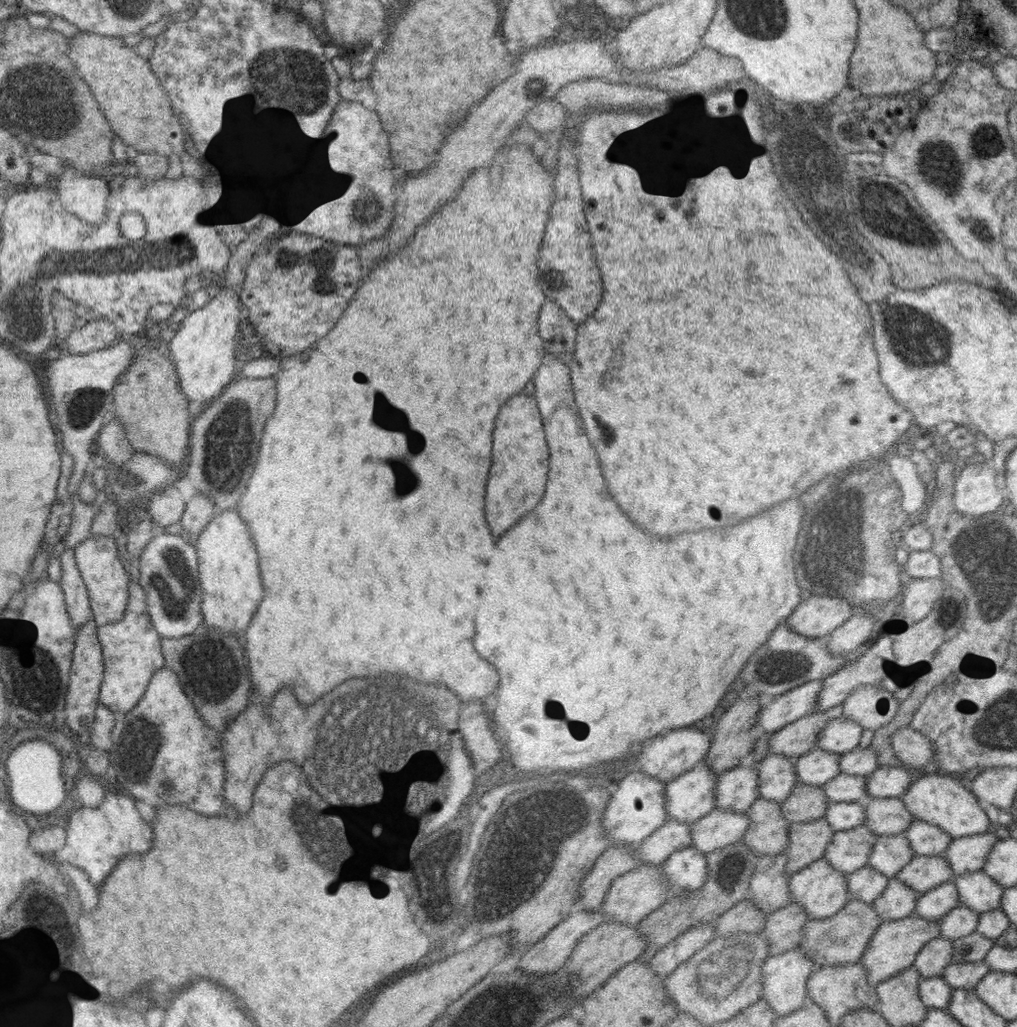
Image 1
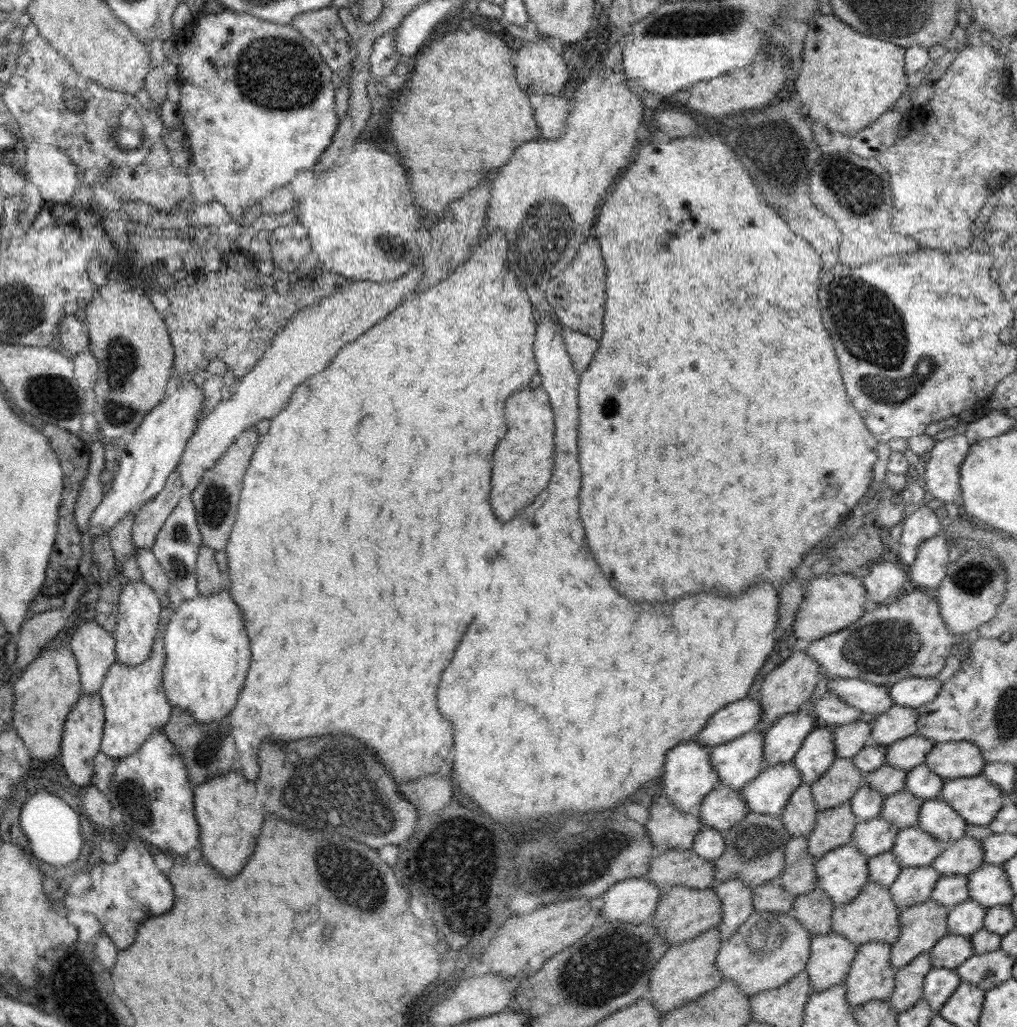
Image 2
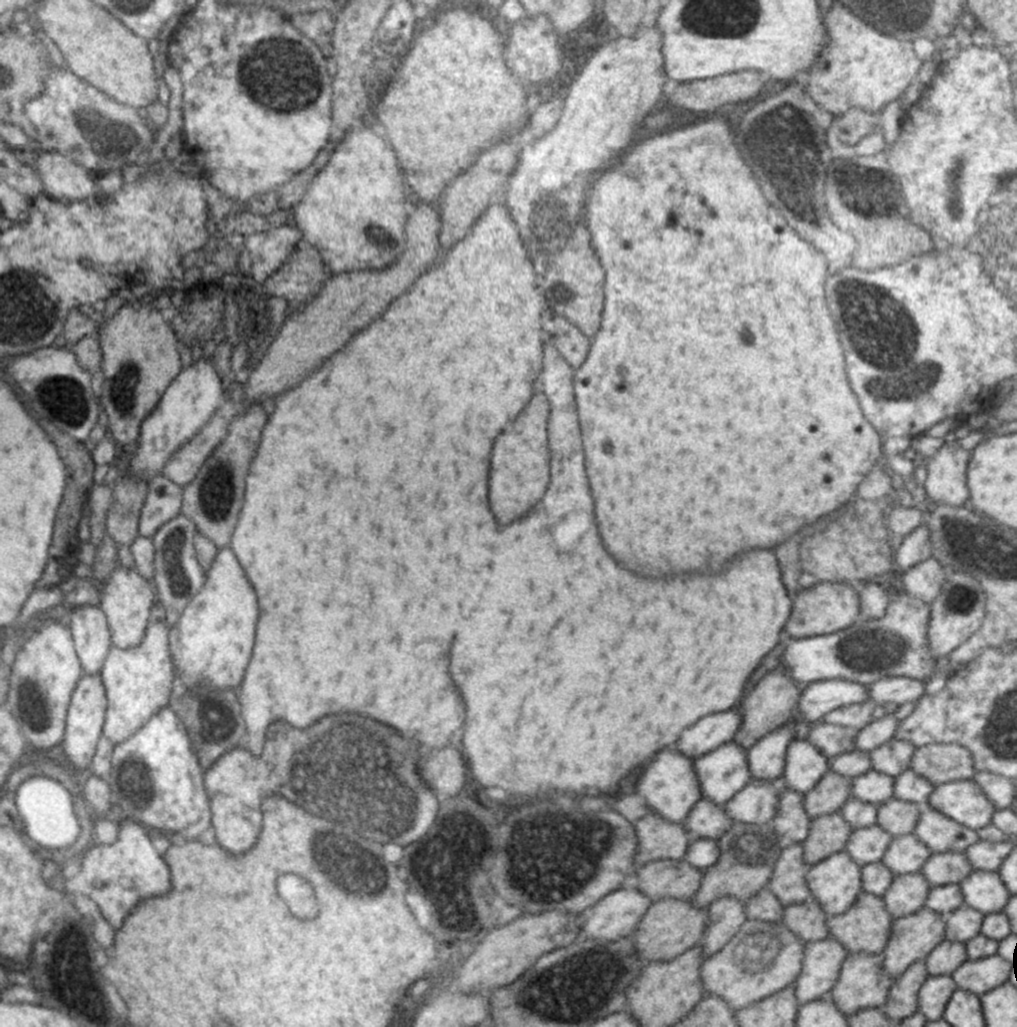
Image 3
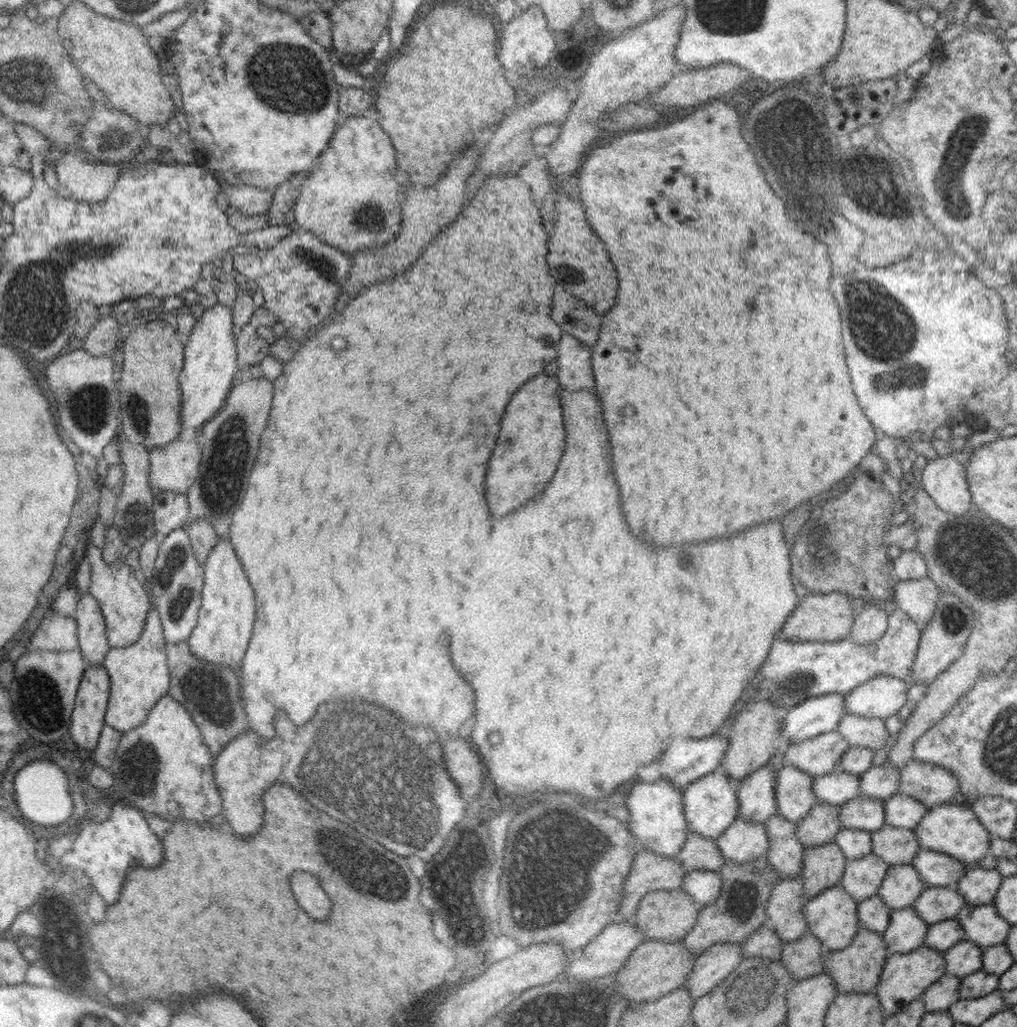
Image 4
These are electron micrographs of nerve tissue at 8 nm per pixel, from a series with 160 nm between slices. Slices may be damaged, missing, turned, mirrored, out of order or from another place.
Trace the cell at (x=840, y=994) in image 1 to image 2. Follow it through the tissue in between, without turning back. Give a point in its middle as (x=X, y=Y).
(x=871, y=978)

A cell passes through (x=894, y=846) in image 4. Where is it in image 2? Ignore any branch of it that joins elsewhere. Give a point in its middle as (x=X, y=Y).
(x=902, y=810)

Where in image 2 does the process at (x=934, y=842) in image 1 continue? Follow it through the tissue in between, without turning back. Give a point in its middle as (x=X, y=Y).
(x=937, y=818)

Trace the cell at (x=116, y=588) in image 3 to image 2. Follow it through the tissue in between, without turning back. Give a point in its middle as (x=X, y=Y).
(x=139, y=613)

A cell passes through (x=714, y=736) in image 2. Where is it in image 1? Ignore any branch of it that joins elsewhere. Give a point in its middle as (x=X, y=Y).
(x=668, y=757)

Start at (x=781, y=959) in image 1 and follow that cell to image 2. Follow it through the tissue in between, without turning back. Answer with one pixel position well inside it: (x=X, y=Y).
(x=831, y=956)

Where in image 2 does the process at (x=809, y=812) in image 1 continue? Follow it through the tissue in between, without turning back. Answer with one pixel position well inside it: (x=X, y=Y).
(x=843, y=781)

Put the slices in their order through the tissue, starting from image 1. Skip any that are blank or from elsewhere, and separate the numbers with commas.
1, 4, 3, 2

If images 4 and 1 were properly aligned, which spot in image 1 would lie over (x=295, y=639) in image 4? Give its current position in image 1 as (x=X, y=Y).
(x=303, y=634)

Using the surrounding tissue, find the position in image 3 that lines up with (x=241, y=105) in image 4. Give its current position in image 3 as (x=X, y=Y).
(x=237, y=103)

